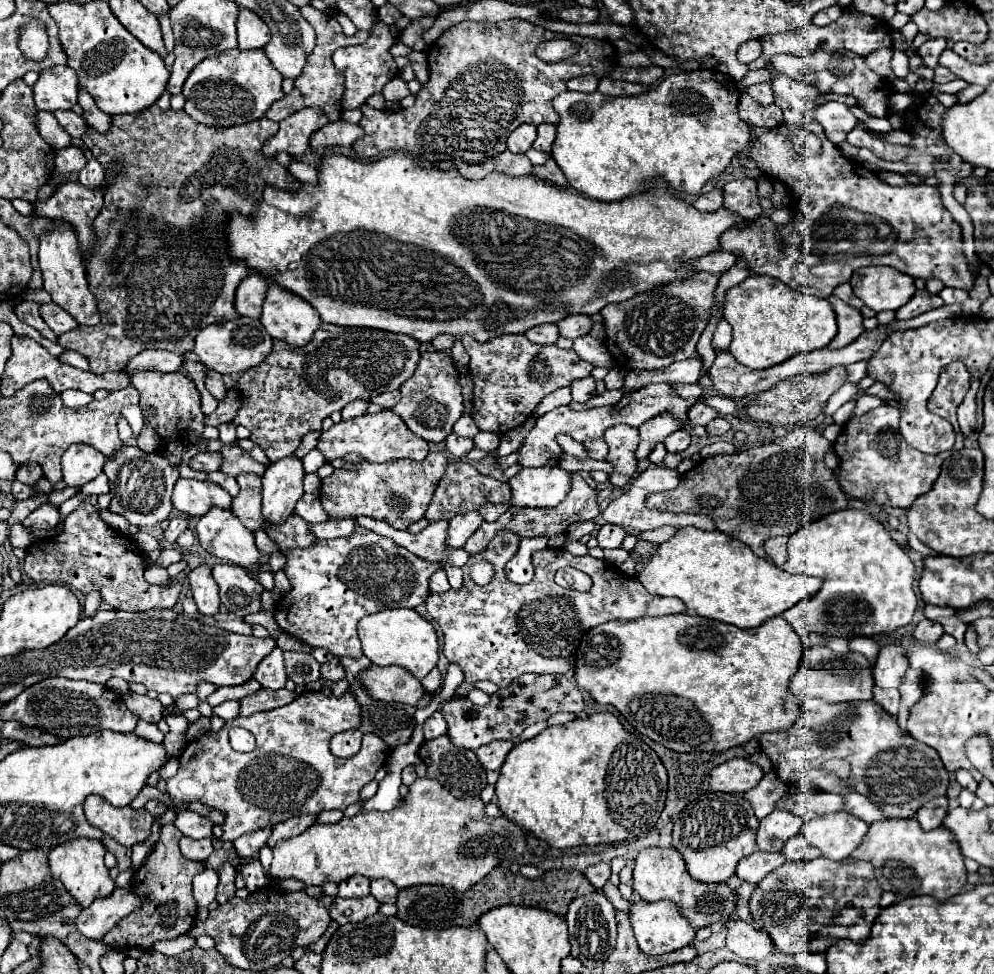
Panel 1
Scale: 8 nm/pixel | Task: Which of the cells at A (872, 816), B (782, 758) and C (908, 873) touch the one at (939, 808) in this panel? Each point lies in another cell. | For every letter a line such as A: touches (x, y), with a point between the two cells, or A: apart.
A: apart
B: touches (926, 802)
C: touches (923, 829)

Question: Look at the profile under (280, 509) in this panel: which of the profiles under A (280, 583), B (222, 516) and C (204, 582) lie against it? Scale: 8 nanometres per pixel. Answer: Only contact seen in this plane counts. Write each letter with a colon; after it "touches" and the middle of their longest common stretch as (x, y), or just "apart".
A: apart
B: apart
C: apart

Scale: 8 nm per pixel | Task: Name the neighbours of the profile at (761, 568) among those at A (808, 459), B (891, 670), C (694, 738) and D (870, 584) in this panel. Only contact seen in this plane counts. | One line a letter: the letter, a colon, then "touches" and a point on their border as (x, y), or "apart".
A: touches (744, 543)
B: apart
C: touches (731, 623)
D: touches (802, 573)

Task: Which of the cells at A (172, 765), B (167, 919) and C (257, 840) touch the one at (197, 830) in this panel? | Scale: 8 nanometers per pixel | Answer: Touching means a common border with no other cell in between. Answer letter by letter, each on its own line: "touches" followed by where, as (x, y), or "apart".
A: apart
B: touches (177, 829)
C: apart

